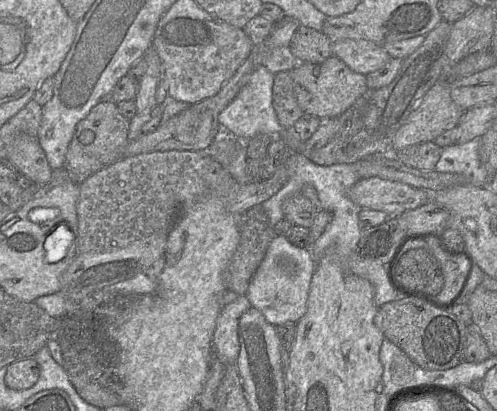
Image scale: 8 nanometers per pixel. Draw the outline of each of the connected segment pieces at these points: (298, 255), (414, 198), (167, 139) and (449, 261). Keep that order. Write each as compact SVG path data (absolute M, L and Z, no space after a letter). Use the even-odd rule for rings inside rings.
M276 236L269 244L266 254L253 275L246 293L251 306L262 313L265 320L276 326L298 322L307 312L310 285L316 269L316 259L309 249L300 248L289 242L285 236Z
M378 177L359 180L348 190L347 195L361 210L382 211L389 218L399 217L430 200L423 189Z
M248 59L239 67L234 76L224 84L218 94L188 107L180 114L163 122L155 131L142 134L137 139L129 141L123 152L123 157L169 150L206 152L215 137L223 131L218 120L220 112L237 96L240 89L247 83L253 70L254 63Z
M428 236L422 248L410 249L391 266L390 274L405 290L436 299L443 305L452 306L461 296L467 282L466 260L463 256L447 253L437 238Z

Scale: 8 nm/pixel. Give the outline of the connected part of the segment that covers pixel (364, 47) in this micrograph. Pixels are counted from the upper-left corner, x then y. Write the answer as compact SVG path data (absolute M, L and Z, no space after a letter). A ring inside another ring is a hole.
M364 39L334 41L332 54L352 71L364 75L378 70L391 58L380 45Z

